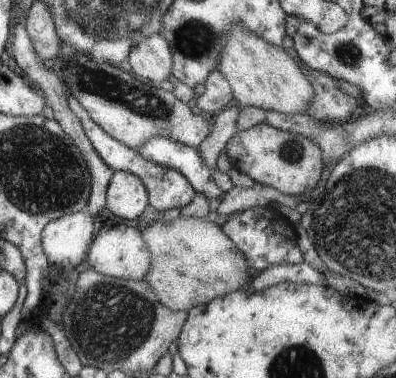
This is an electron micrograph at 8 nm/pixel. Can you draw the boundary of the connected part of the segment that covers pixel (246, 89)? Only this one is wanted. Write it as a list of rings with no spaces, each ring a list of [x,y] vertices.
[[[232,26],[229,29],[215,69],[226,78],[233,98],[240,106],[256,106],[285,116],[293,116],[305,114],[305,109],[314,97],[311,83],[302,74],[295,59],[286,54],[284,48],[269,44],[240,26]]]

